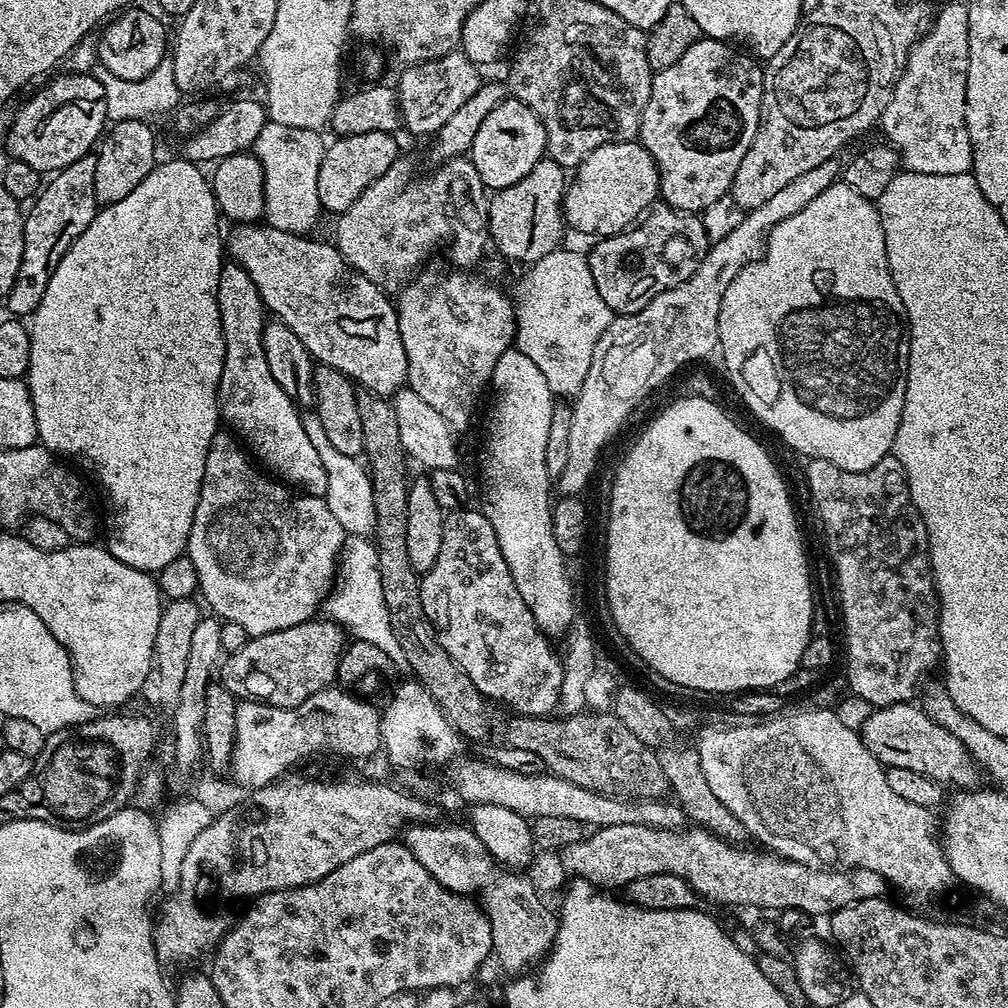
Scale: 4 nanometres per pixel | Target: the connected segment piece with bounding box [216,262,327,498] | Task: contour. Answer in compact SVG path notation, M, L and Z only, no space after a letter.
M228 262L221 267L216 301L224 335L224 365L220 375L220 411L223 423L251 449L255 459L273 477L279 478L285 485L291 486L301 493L324 498L327 494L326 469L321 459L318 458L318 453L314 450L309 435L303 429L301 409L295 400L288 397L286 390L282 390L282 386L278 386L278 382L274 382L274 374L270 374L270 365L266 362L266 350L262 344L266 309L258 294L258 286L254 286L250 274L246 274L242 265Z

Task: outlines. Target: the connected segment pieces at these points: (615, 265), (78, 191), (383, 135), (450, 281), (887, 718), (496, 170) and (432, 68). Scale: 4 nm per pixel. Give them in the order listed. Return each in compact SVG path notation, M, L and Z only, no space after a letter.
M657 202L644 213L639 222L627 228L625 232L605 236L597 239L593 244L596 245L593 246L592 252L587 253L587 258L594 285L598 288L598 293L602 294L606 306L614 314L626 316L642 310L663 291L672 290L680 283L690 279L708 252L710 238L706 234L706 226L699 215L680 212L666 203Z
M89 154L78 158L78 162L70 162L62 171L55 173L52 180L43 185L42 191L31 201L24 217L24 249L22 250L22 266L18 266L18 278L14 278L14 286L8 291L6 303L13 317L28 318L38 310L38 302L42 302L42 294L46 294L46 286L50 278L62 262L62 254L70 250L70 246L90 226L96 217L98 205L94 194L95 155Z
M371 132L370 134L354 134L333 139L327 145L322 166L318 171L318 198L325 213L339 214L356 201L401 155L396 145L397 137L390 132Z
M424 270L419 273L411 282L403 285L402 291L399 293L400 300L397 299L395 301L396 305L396 313L398 314L398 330L402 334L402 346L406 346L406 358L408 359L408 383L407 387L412 388L414 390L414 394L418 394L418 398L422 398L422 402L427 402L429 406L434 406L434 410L438 410L438 414L442 414L442 418L446 418L446 422L451 424L453 429L461 430L460 428L464 428L468 423L472 420L472 415L476 412L476 403L480 400L480 395L485 395L486 389L492 383L492 375L494 374L494 362L498 362L498 358L502 358L502 354L506 351L507 348L513 347L515 338L516 338L516 305L514 303L513 297L511 295L503 296L502 293L499 292L498 289L495 288L492 284L487 284L486 281L483 280L480 276L472 276L476 274L469 274L464 270L451 270L452 272L448 272L445 276L439 276L436 272L428 272L429 270Z
M912 702L891 704L885 708L873 710L864 723L862 739L864 745L870 750L870 754L874 754L874 758L878 758L878 762L888 770L901 768L904 772L917 772L920 776L929 776L936 784L957 784L955 787L960 790L975 789L979 785L976 783L979 782L980 776L982 777L980 765L966 750L966 746L962 746L962 742L958 742L954 734L950 734L948 730L942 730L938 722L934 722L925 714L923 707Z
M515 98L503 100L494 110L490 110L482 121L482 127L472 143L470 159L478 170L485 189L495 190L514 186L518 178L526 178L540 160L545 159L548 150L546 130L542 122L522 101Z
M461 50L447 52L445 56L440 56L436 60L421 60L419 64L409 64L403 71L400 84L395 85L396 97L400 99L400 119L405 129L409 128L414 135L425 138L435 134L444 125L446 118L457 112L480 89L482 83L481 69Z

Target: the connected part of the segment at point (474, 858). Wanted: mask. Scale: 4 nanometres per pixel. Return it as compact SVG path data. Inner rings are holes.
M429 822L426 824L409 825L402 834L402 842L414 854L414 858L429 870L431 876L444 888L451 890L456 895L474 896L474 888L478 886L478 848L485 846L478 834L471 827L452 826Z

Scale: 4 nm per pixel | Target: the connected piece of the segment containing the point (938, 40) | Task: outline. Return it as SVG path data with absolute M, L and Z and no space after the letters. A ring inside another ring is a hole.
M948 4L941 12L935 13L934 19L927 33L916 41L912 48L912 55L906 62L904 73L898 78L898 82L894 86L894 94L890 98L890 102L886 106L886 110L880 115L879 127L884 128L887 143L895 148L900 163L909 172L917 172L918 174L962 174L963 172L971 172L972 170L972 147L970 146L970 134L968 133L968 123L966 122L966 70L970 66L970 18L968 17L968 5Z

